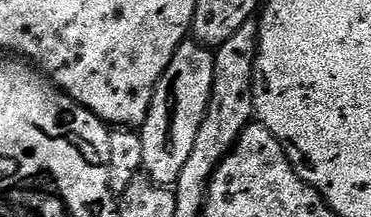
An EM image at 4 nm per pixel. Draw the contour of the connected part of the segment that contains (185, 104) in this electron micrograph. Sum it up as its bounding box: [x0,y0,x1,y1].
[140,38,214,186]

